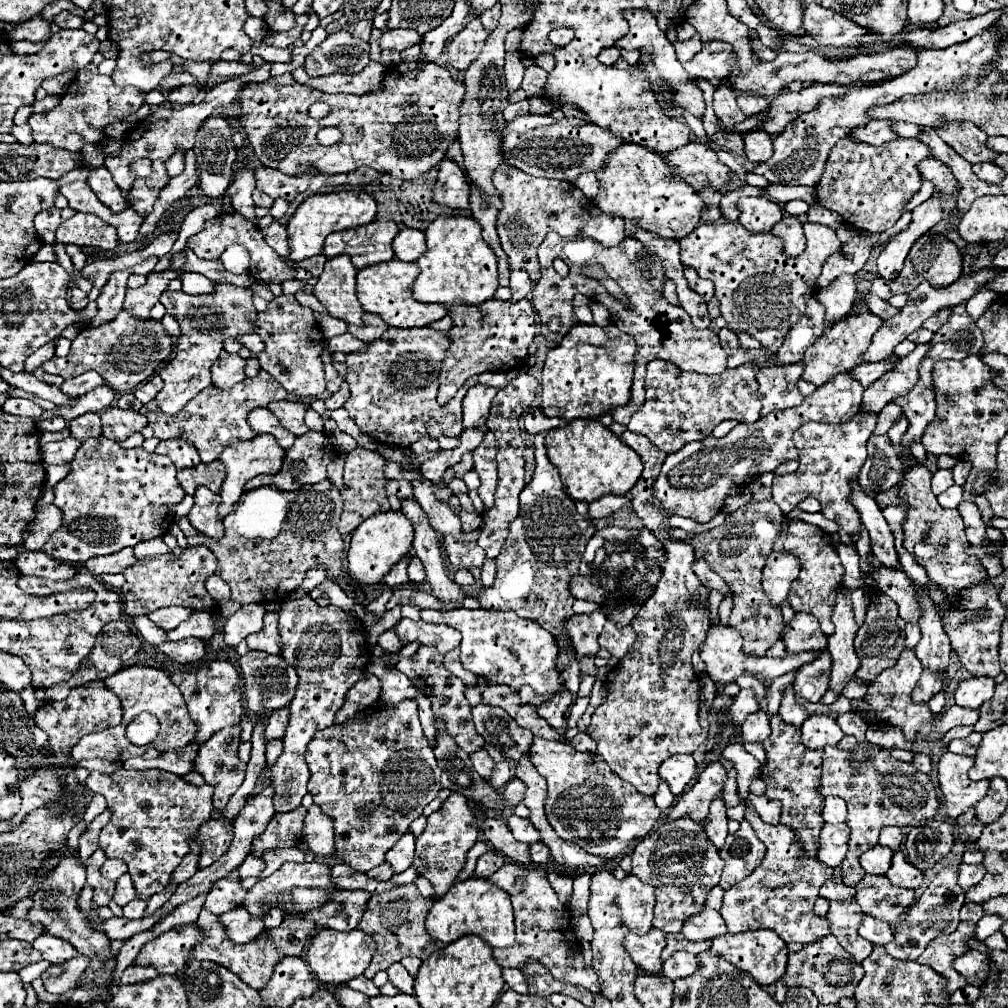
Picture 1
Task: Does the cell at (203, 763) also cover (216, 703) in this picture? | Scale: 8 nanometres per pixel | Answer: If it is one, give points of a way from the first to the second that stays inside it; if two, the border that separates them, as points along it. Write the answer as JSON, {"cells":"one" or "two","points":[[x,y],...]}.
{"cells":"two","points":[[201,743],[207,742],[216,732],[219,732],[221,729],[227,729],[228,726],[235,726],[236,724],[239,724]]}

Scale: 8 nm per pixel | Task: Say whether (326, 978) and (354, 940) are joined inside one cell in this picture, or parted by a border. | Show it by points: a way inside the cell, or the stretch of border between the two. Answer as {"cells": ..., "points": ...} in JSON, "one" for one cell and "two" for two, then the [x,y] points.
{"cells":"one","points":[[339,971]]}

